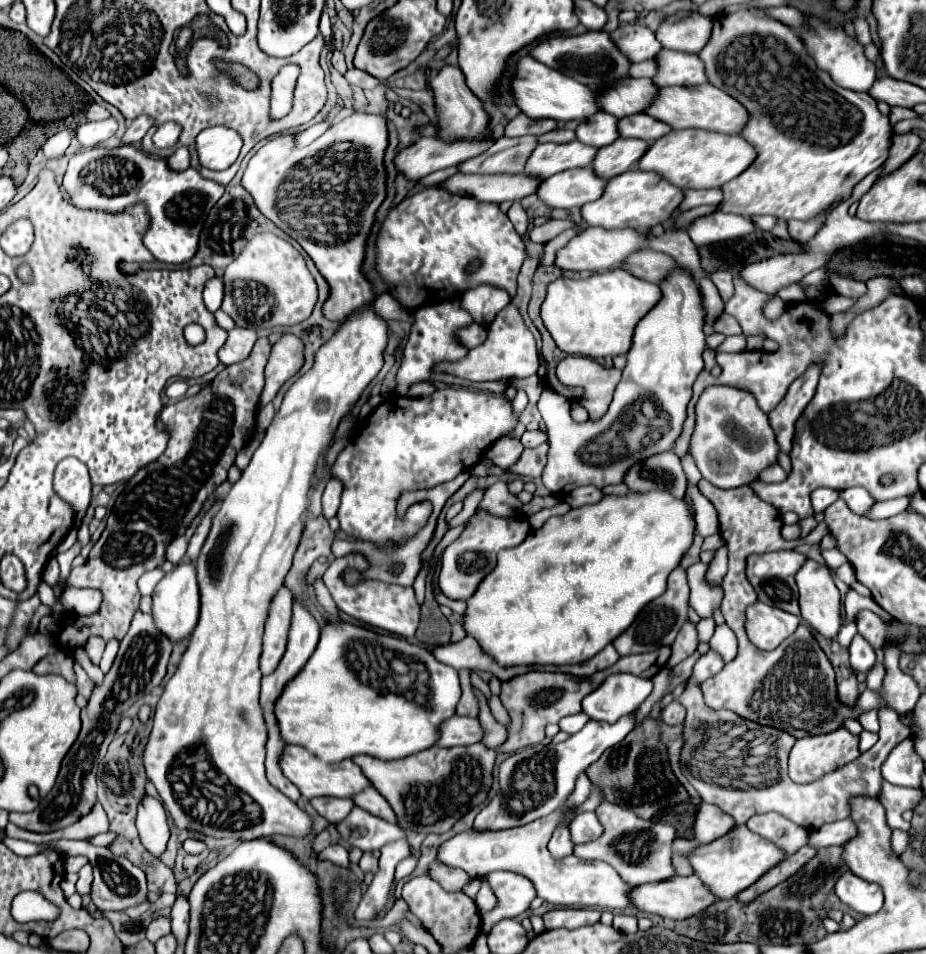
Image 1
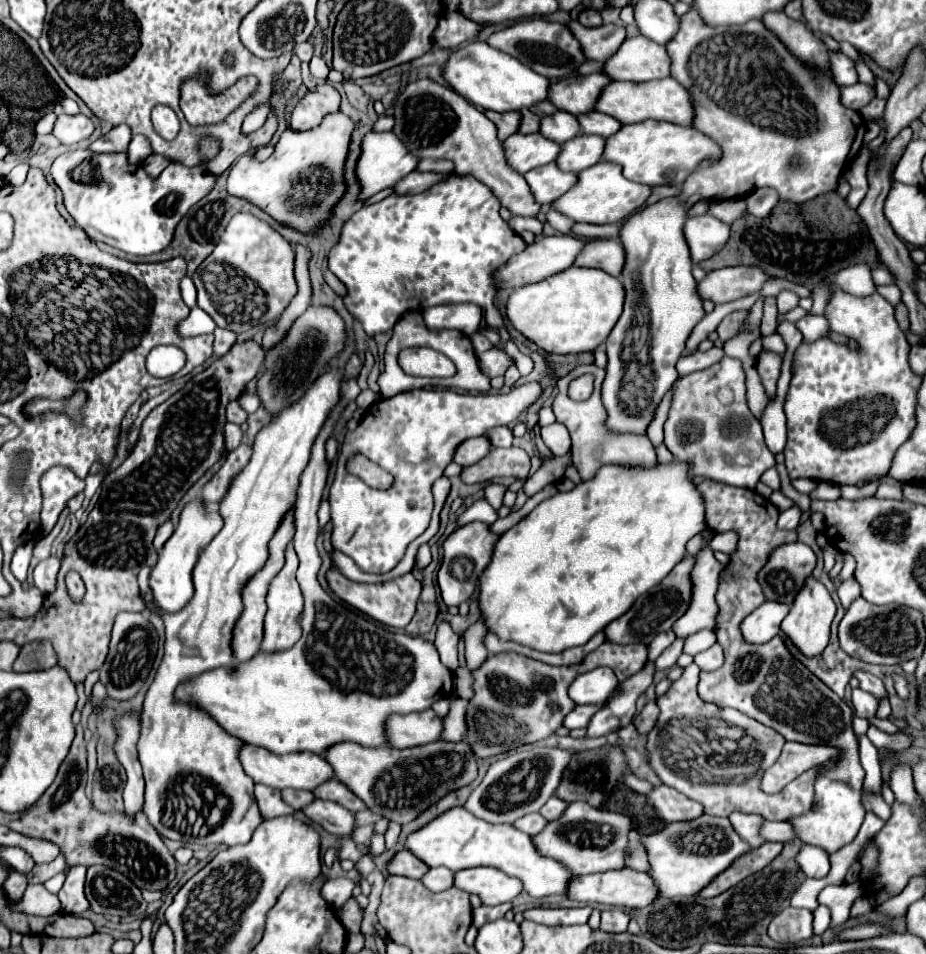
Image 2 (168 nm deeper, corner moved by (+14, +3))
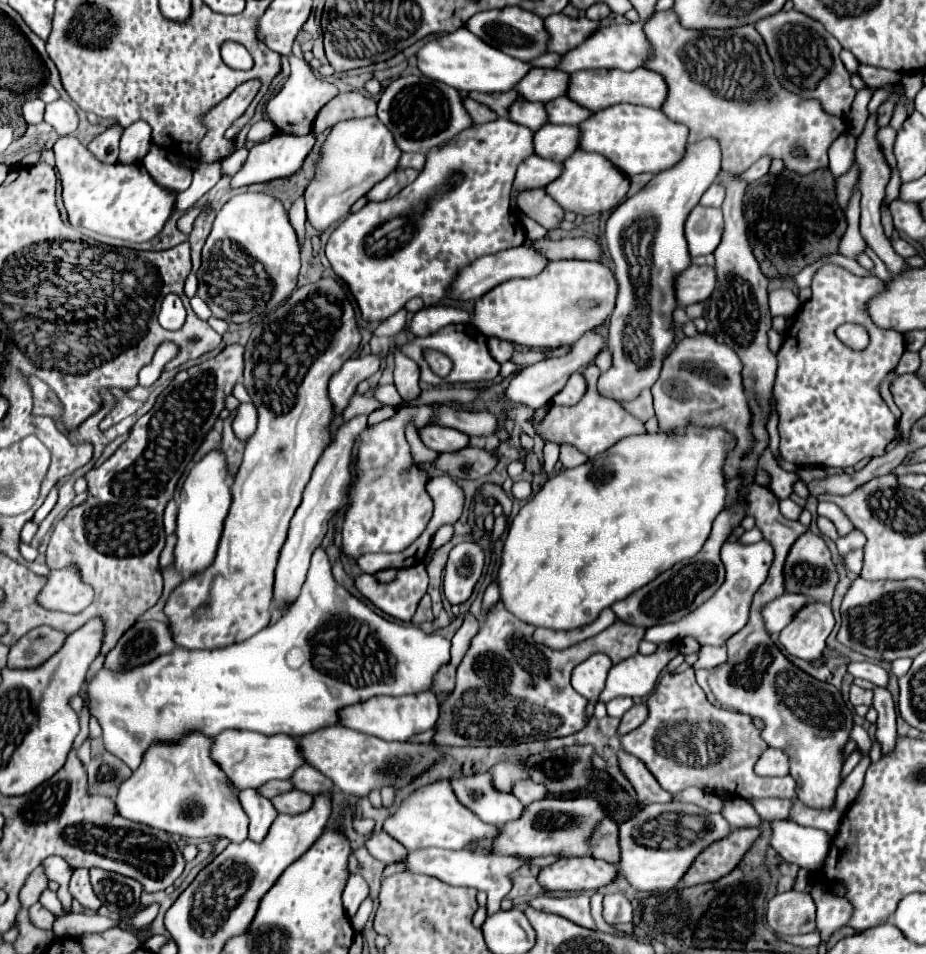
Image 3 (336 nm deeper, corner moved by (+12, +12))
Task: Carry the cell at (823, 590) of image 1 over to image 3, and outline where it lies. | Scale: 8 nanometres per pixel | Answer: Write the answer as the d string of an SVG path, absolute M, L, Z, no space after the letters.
M810 602L780 632L780 642L788 654L802 660L816 660L826 648L826 638L834 628L834 616L828 604Z

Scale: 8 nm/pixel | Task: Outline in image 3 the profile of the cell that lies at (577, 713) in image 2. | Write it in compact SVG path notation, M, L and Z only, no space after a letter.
M660 644L658 650L650 656L636 654L618 662L608 674L608 682L604 692L600 694L600 700L610 702L616 696L648 696L654 690L660 672L676 654L678 646Z

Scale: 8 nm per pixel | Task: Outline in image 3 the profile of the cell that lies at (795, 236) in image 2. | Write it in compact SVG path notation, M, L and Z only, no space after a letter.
M818 168L806 176L798 172L790 172L790 170L782 170L776 176L772 174L762 176L760 180L748 184L744 194L744 212L750 212L748 234L750 234L750 244L754 248L754 256L768 278L796 276L806 264L816 262L824 254L838 252L838 244L842 240L842 234L846 232L846 216L836 204L834 176L830 174L828 168Z

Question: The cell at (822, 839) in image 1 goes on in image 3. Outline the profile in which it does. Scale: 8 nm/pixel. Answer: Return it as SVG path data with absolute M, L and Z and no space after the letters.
M728 798L720 810L720 814L728 820L732 828L742 828L742 826L758 826L760 816L754 812L754 808L742 800L742 798Z

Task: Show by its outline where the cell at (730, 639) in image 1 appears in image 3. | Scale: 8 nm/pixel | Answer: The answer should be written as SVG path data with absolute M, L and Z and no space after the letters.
M702 646L698 654L700 654L700 658L694 664L694 668L714 668L714 666L726 662L726 658L728 658L726 646L720 646L720 648L716 648L716 646Z

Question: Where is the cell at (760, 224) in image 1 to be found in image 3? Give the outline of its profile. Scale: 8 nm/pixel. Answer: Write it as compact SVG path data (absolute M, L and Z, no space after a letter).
M712 184L712 186L704 192L704 196L702 196L702 200L700 200L702 206L716 206L716 208L720 208L722 202L724 202L724 188L722 188L720 184Z

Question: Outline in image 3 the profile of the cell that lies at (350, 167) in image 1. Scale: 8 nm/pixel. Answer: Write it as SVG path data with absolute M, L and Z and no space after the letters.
M310 132L310 136L292 136L292 134L274 134L268 142L260 142L254 144L248 152L248 158L244 162L244 166L232 176L230 186L232 188L240 188L240 186L248 186L248 184L256 184L256 182L270 182L276 178L288 178L292 176L296 170L300 170L304 158L308 156L310 148L314 144L314 134Z

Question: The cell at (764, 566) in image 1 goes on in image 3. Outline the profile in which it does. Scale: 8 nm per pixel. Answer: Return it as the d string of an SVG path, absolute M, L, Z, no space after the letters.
M810 530L804 532L794 542L794 546L786 558L784 578L786 578L786 592L804 594L810 600L824 600L826 604L830 604L830 600L834 596L834 588L840 582L840 576L836 572L836 564L832 562L832 554L830 554L826 542L818 534L812 534Z

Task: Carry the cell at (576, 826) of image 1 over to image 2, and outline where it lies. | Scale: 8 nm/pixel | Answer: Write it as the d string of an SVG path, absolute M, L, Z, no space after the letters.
M558 797L548 799L548 803L540 809L540 815L546 817L548 821L556 821L556 817L560 817L560 813L564 813L564 809L568 807L566 801L560 801Z

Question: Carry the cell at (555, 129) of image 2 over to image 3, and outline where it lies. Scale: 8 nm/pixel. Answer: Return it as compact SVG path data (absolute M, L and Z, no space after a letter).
M516 100L508 108L508 120L522 124L530 130L538 130L542 124L548 122L544 104L540 102L528 102L528 100Z

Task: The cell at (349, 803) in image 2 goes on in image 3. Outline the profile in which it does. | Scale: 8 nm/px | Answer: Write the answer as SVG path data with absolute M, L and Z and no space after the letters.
M308 764L298 768L298 772L294 772L294 776L290 776L290 782L296 790L302 790L312 796L322 794L322 792L332 792L332 782Z

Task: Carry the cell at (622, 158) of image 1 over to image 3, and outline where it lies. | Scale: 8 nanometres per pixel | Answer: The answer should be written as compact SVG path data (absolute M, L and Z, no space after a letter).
M544 124L534 132L534 152L540 158L564 162L574 150L578 150L578 128Z

